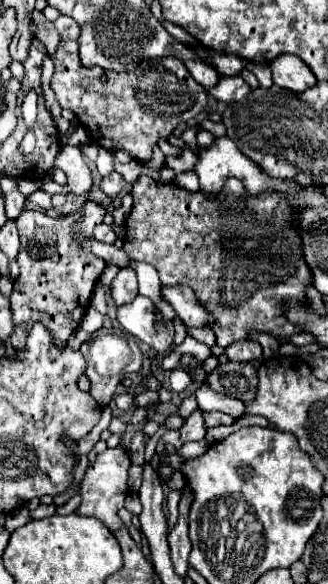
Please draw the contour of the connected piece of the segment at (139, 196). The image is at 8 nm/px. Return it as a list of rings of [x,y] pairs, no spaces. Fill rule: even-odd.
[[[140,176],[140,178],[134,182],[134,186],[132,186],[132,198],[134,198],[134,206],[132,206],[132,212],[130,212],[130,216],[126,218],[126,224],[124,224],[124,228],[126,228],[124,252],[126,252],[132,260],[140,260],[140,262],[152,264],[152,266],[158,270],[160,282],[162,282],[164,286],[182,284],[182,280],[176,280],[176,278],[186,278],[184,284],[188,284],[188,286],[198,294],[200,302],[202,302],[202,304],[206,306],[206,310],[214,316],[214,324],[212,324],[210,328],[212,328],[214,334],[216,334],[216,344],[218,344],[218,346],[224,346],[224,348],[226,348],[226,346],[230,346],[230,344],[234,344],[234,342],[238,342],[238,340],[246,340],[250,330],[270,332],[272,336],[276,336],[276,338],[280,338],[280,340],[286,340],[286,338],[290,338],[292,334],[300,334],[300,332],[302,332],[300,326],[288,322],[288,318],[286,318],[286,310],[288,310],[288,308],[298,306],[298,304],[300,304],[300,306],[310,306],[308,296],[306,296],[306,278],[312,278],[312,272],[310,272],[308,264],[304,264],[304,254],[302,254],[302,250],[298,248],[298,242],[296,242],[296,240],[298,240],[298,226],[294,224],[294,222],[298,220],[298,216],[294,216],[294,214],[300,214],[300,210],[302,210],[300,204],[294,204],[294,206],[292,206],[290,200],[288,200],[288,196],[280,196],[278,192],[264,192],[264,194],[258,194],[256,198],[254,198],[254,196],[248,196],[244,182],[240,182],[238,178],[228,178],[228,182],[226,182],[224,188],[220,190],[220,194],[210,194],[210,196],[206,196],[206,194],[202,194],[202,192],[190,192],[190,190],[186,190],[186,188],[180,188],[180,186],[172,184],[172,182],[170,182],[170,184],[164,184],[164,182],[158,182],[158,180],[150,178],[150,176]],[[278,288],[288,288],[288,292],[282,294]]]

